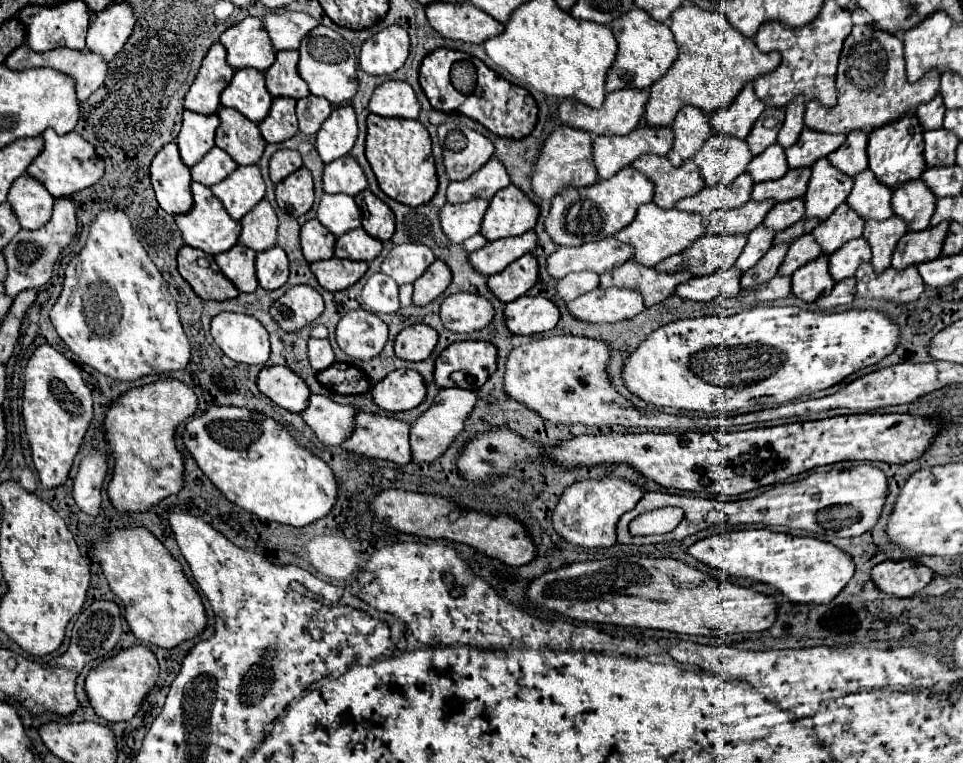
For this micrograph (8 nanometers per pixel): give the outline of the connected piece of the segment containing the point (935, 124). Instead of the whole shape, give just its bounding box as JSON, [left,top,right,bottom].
[916,93,944,129]

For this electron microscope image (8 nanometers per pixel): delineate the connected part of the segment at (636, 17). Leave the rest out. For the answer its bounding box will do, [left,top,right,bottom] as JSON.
[606,7,678,91]

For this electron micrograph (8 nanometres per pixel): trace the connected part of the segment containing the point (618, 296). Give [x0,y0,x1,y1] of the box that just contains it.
[568,289,644,323]

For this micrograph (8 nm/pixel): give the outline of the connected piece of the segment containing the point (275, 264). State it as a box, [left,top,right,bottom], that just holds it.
[256,247,288,289]

